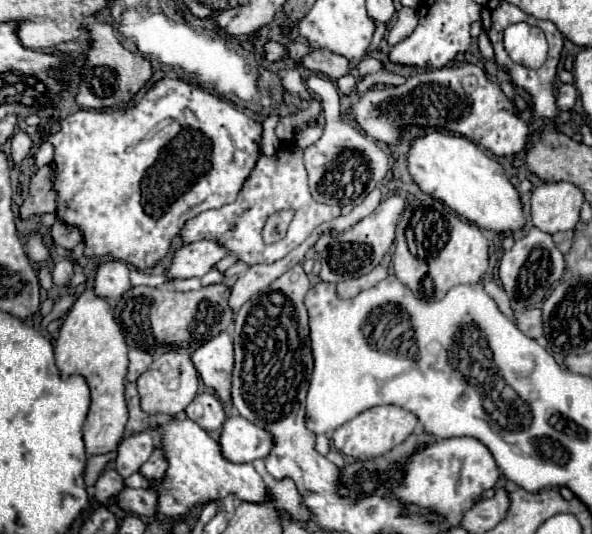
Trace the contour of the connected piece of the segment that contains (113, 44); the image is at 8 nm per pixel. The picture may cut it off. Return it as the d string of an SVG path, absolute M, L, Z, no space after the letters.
M87 18L85 26L89 28L89 34L93 38L93 46L89 50L89 60L85 66L83 82L75 100L81 108L91 108L91 110L107 110L115 106L123 108L147 84L147 80L153 78L155 70L143 54L129 52L121 44L121 38L117 36L117 32L113 30L109 22L99 20L99 18Z

